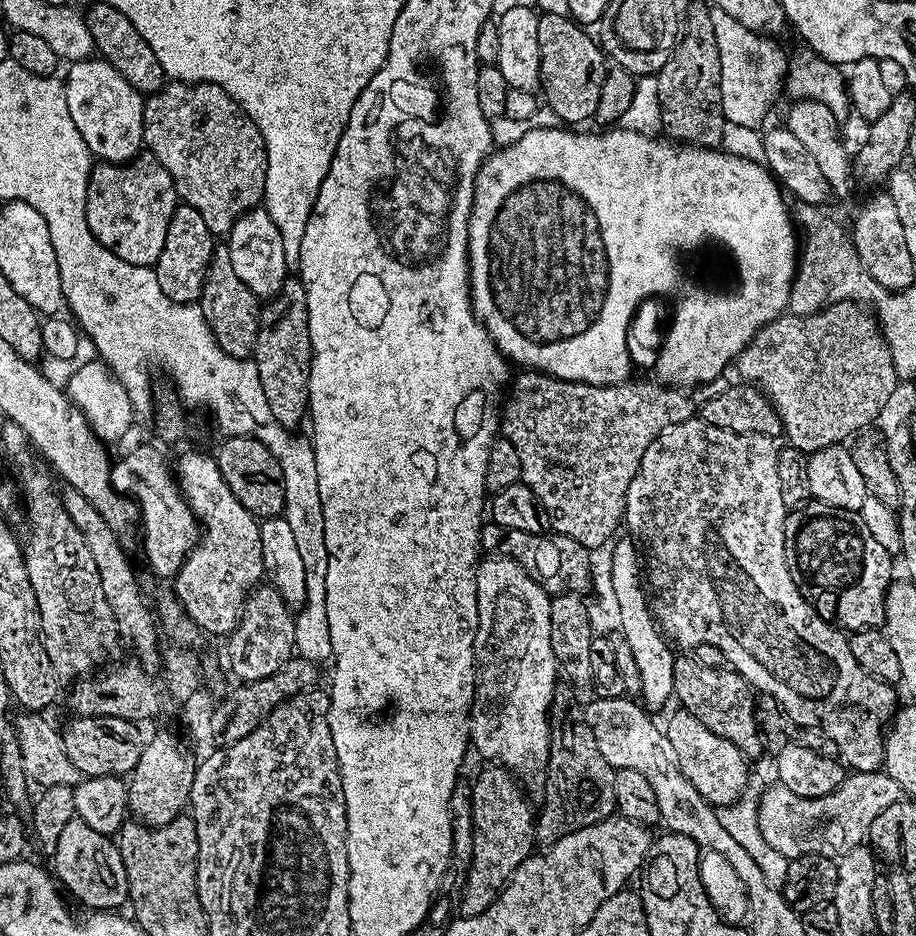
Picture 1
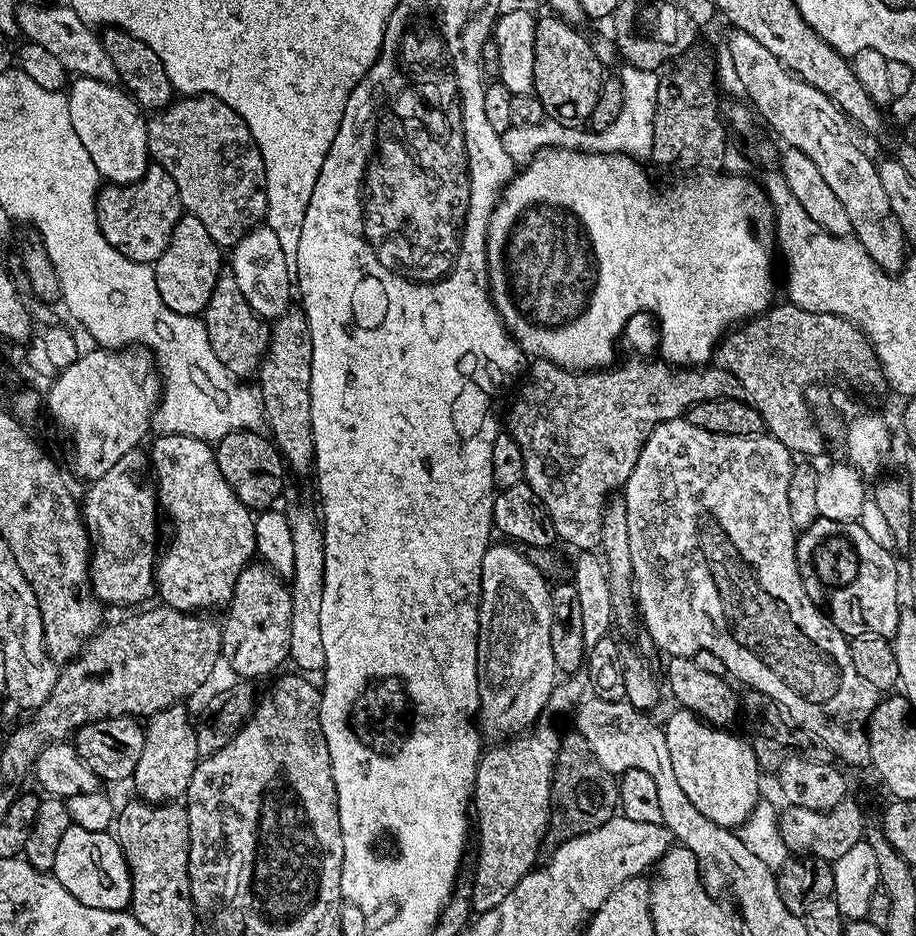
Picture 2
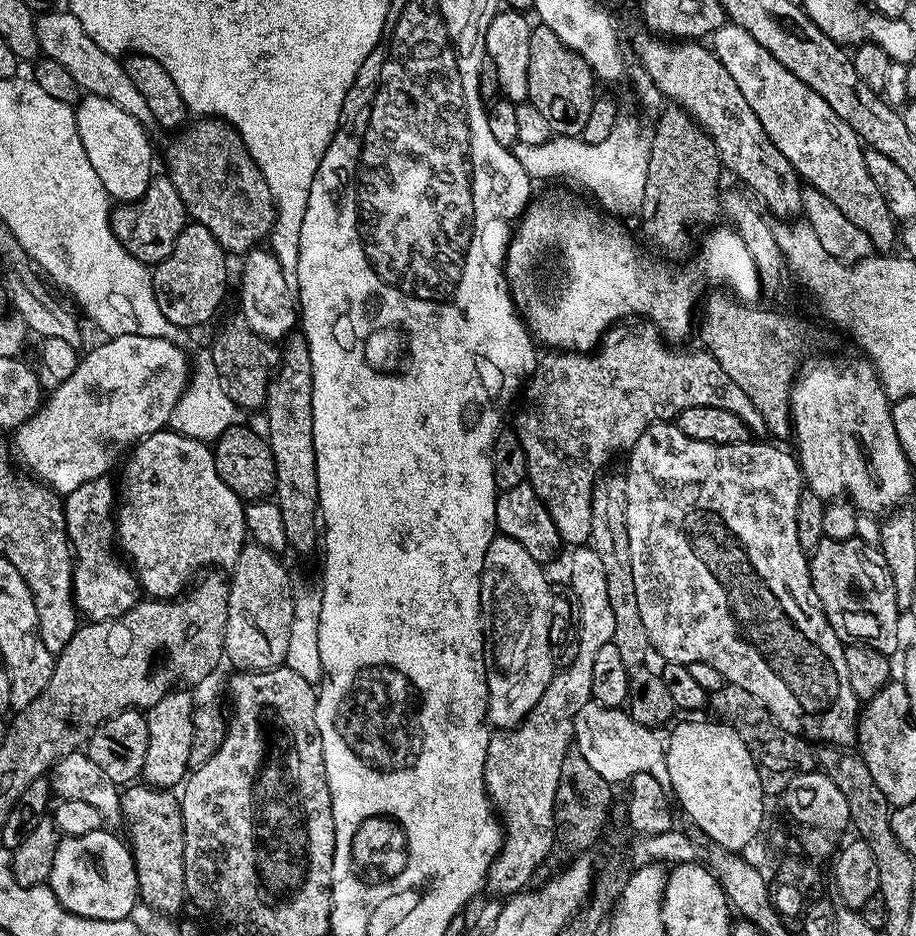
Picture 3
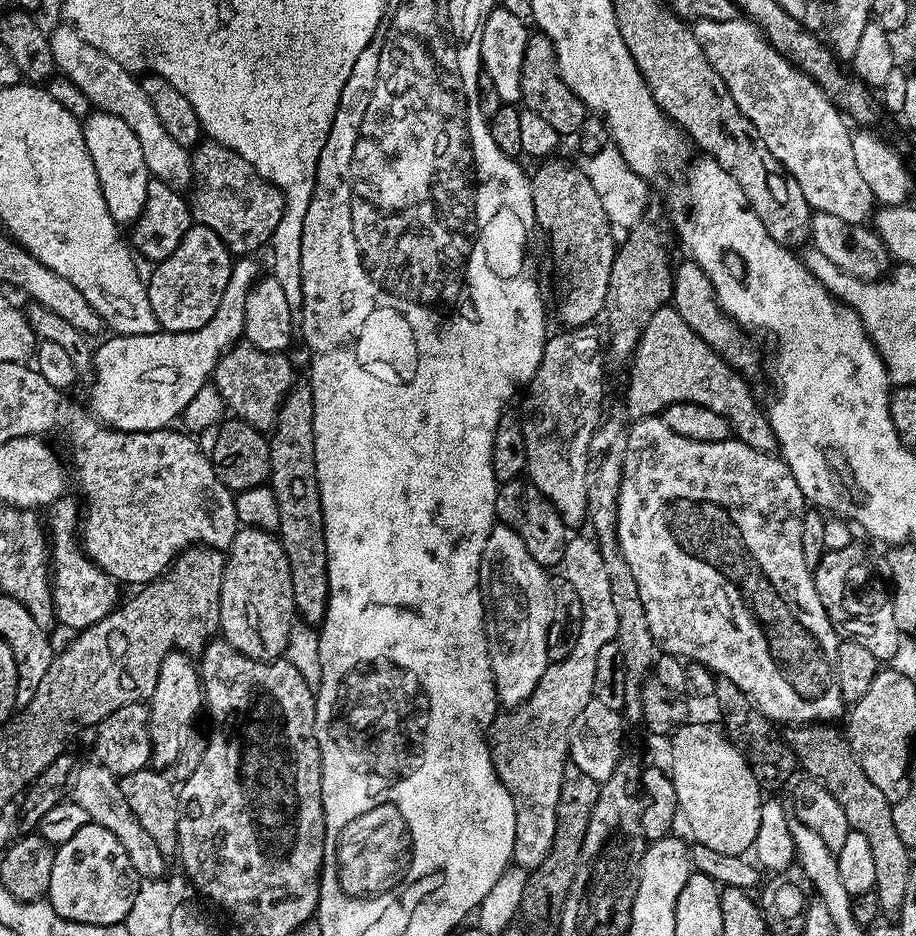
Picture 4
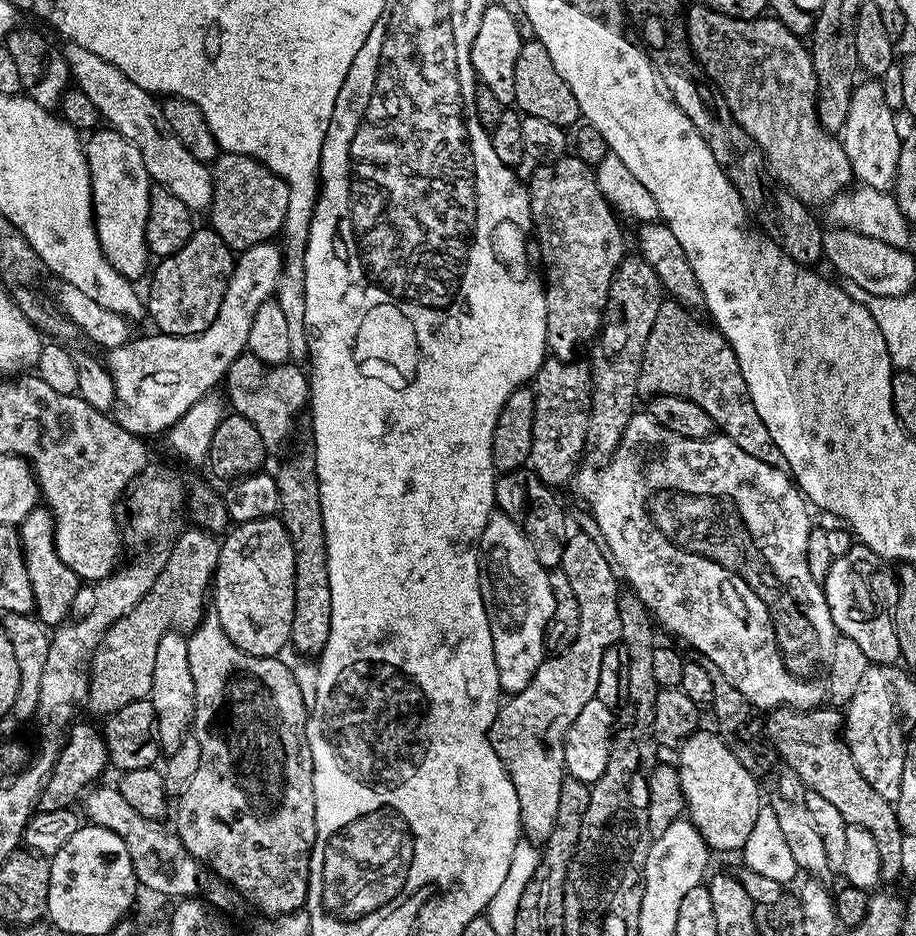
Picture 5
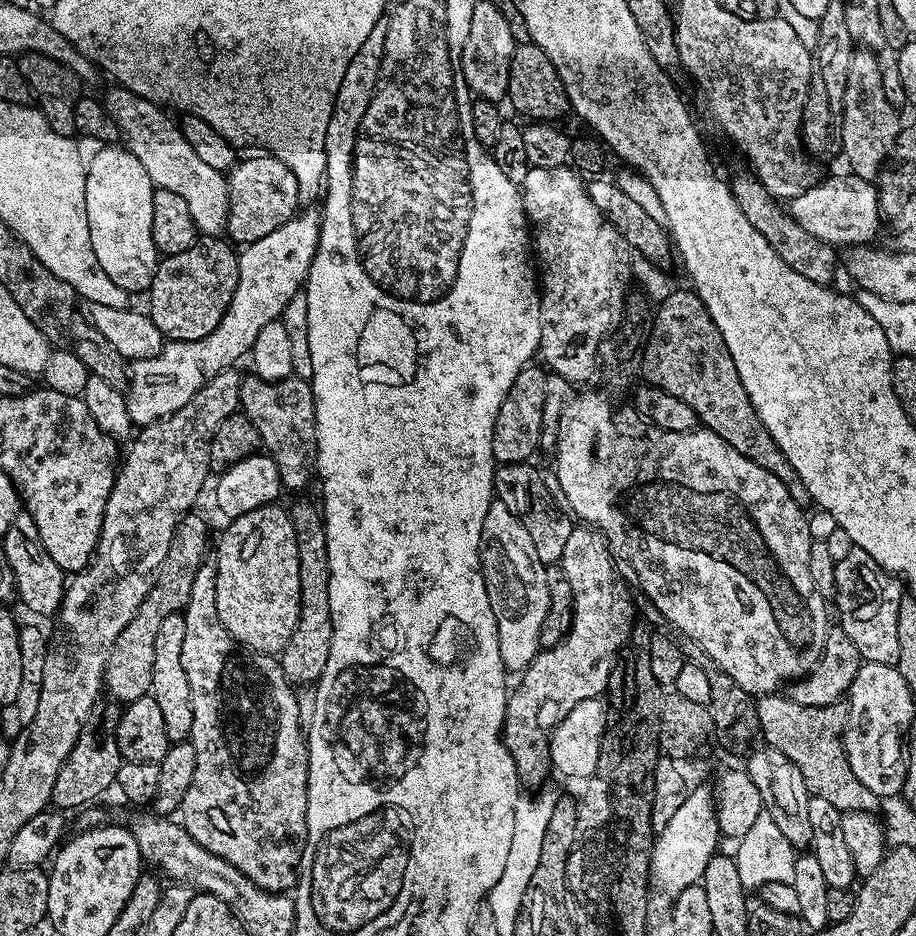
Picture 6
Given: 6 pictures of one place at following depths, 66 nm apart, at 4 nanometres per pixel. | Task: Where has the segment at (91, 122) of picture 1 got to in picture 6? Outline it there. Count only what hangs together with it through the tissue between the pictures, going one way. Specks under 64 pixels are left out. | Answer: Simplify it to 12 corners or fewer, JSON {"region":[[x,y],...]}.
{"region":[[124,146],[86,160],[86,222],[114,286],[156,273],[154,185]]}

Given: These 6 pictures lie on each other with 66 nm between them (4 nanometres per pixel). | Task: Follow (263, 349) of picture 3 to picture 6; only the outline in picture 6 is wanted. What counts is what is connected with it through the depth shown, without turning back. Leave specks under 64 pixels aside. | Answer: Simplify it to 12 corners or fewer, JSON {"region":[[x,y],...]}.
{"region":[[295,374],[240,381],[239,411],[285,489],[316,455],[316,399]]}

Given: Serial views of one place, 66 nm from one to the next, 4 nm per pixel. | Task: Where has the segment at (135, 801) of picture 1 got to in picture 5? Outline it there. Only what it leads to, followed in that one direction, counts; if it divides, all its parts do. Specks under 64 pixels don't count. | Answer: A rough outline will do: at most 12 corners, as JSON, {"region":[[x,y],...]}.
{"region":[[162,634],[150,699],[161,753],[196,715],[188,636]]}

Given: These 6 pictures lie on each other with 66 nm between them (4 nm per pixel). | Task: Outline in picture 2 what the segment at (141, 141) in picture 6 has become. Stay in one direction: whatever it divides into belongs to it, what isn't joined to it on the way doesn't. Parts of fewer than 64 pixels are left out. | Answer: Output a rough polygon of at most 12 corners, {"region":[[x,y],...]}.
{"region":[[21,3],[25,41],[73,77],[116,84],[104,41],[70,6]]}

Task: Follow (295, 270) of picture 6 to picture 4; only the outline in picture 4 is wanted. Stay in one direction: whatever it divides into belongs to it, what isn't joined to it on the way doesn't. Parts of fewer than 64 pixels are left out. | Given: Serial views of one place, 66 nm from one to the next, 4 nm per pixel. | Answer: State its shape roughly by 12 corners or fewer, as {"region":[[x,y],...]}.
{"region":[[233,263],[197,332],[109,335],[87,407],[123,432],[153,432],[212,380],[243,337],[261,275]]}

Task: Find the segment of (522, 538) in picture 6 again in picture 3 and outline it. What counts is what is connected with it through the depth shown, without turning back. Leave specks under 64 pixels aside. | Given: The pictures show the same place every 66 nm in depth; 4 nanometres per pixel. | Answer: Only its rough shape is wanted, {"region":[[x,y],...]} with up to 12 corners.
{"region":[[496,535],[480,575],[488,723],[554,675],[545,569]]}

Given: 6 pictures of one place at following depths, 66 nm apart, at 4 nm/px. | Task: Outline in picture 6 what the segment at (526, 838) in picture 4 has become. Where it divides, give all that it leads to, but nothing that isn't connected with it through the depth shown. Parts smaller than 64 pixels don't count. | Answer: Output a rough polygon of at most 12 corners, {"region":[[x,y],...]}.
{"region":[[573,527],[562,643],[511,689],[502,735],[527,783],[550,738],[605,695],[632,604],[604,537]]}

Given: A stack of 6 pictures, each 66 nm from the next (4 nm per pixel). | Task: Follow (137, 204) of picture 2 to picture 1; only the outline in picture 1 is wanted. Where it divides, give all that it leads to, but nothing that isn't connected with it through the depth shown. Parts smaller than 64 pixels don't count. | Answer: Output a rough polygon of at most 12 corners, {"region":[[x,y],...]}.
{"region":[[141,154],[97,163],[86,222],[122,262],[152,268],[176,187]]}

